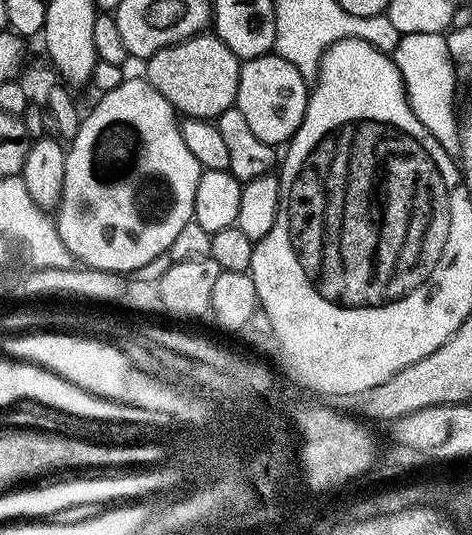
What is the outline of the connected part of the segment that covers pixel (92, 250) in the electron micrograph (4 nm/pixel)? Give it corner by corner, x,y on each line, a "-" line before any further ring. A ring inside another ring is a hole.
126,78
118,86
114,86
114,90
103,93
99,97
100,101
89,110
88,114
86,112
83,115
80,128
76,131
76,137
70,141
66,148
62,192
59,205
54,212
56,229
62,242
66,242
66,250
70,250
72,257
81,265
113,274
135,273
142,266
146,266
146,262
150,262
150,258
158,258
158,254
169,251
172,245
185,235
184,227
190,224
193,219
195,190
198,188
202,173
198,158
194,158
194,154
190,154
190,150
186,150
186,144
182,142
178,127
178,113
172,103
166,98
162,98
162,94
158,94
158,90
154,90
154,86
150,86
150,82
146,78
139,79

